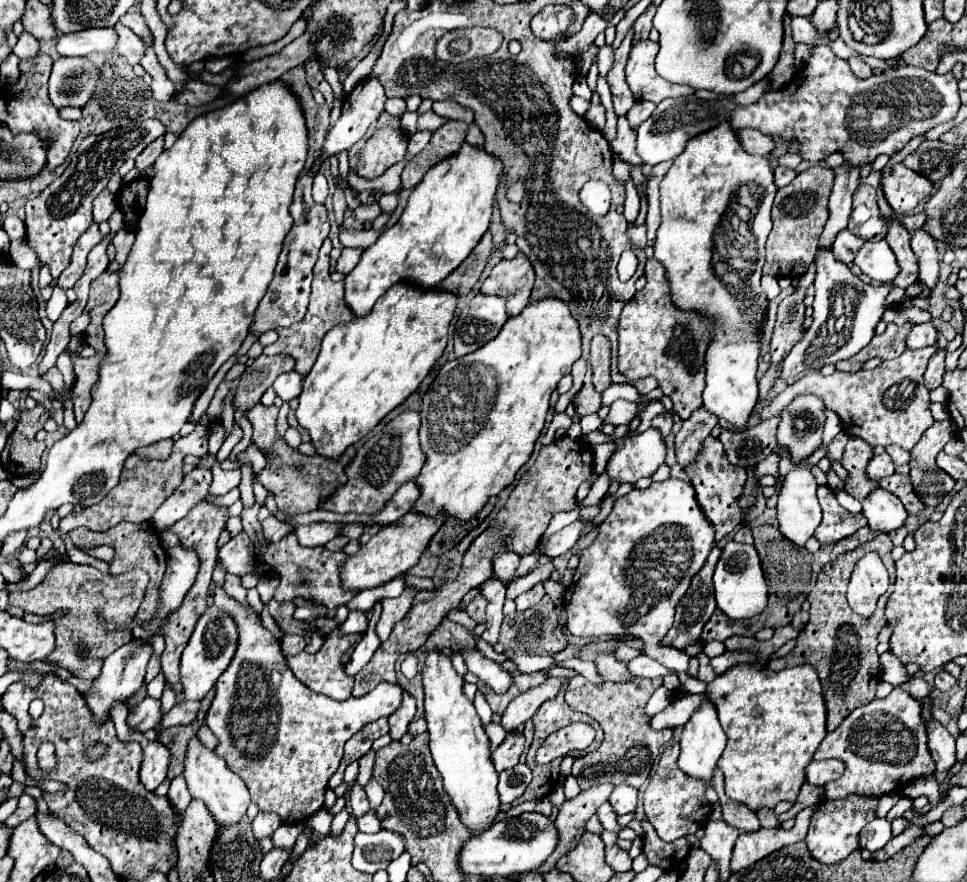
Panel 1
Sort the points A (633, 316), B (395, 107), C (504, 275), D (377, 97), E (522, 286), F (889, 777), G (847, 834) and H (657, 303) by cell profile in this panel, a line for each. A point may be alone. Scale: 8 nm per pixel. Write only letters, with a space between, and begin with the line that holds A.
A H
B
C E
D
F
G

